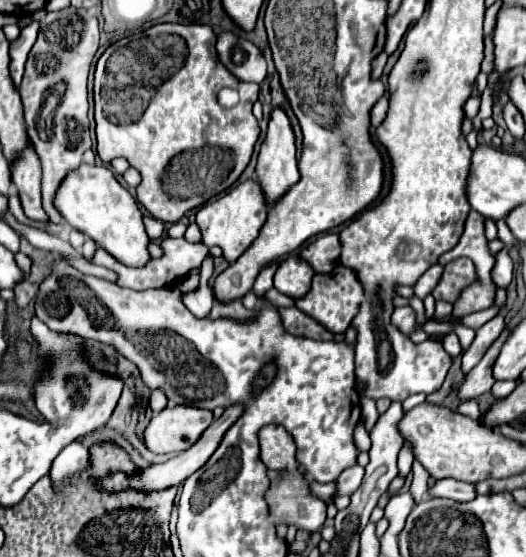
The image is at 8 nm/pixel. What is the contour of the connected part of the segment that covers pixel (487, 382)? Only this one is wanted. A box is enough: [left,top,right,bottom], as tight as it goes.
[456,329,510,401]

